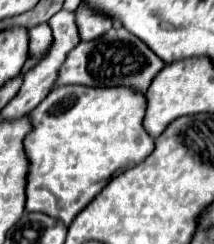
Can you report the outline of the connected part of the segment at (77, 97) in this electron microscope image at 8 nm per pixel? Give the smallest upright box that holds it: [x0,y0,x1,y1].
[24,86,154,226]

